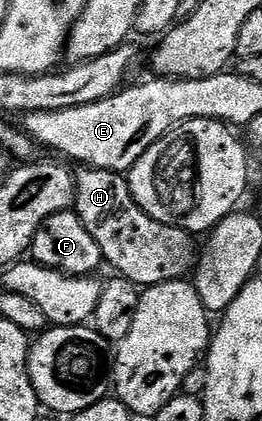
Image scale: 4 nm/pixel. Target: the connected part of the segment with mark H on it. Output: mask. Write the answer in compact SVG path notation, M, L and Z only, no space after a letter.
M80 168L74 176L73 209L84 228L95 238L102 258L110 262L122 278L131 280L138 287L147 288L184 278L196 264L194 236L151 218L135 201L128 180L120 172Z

